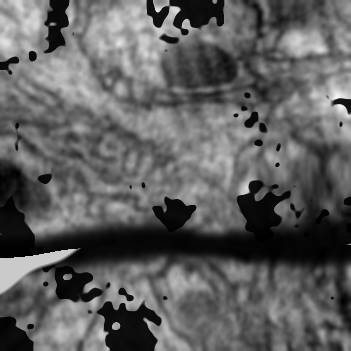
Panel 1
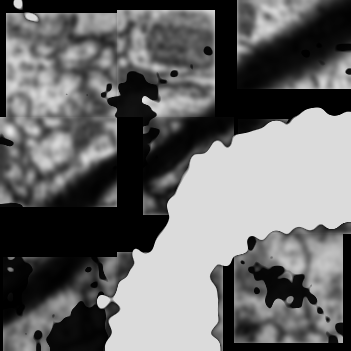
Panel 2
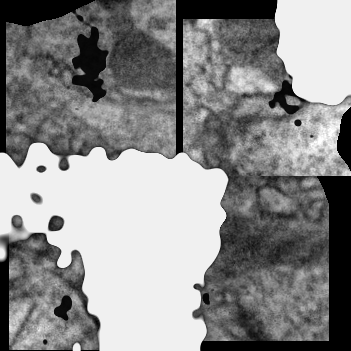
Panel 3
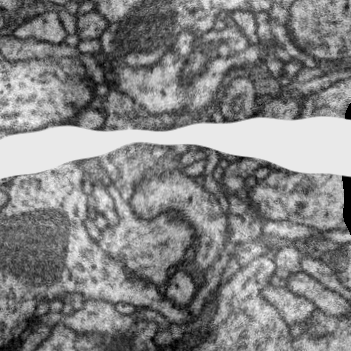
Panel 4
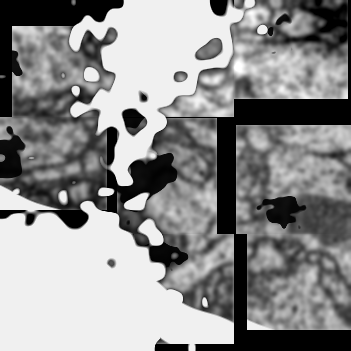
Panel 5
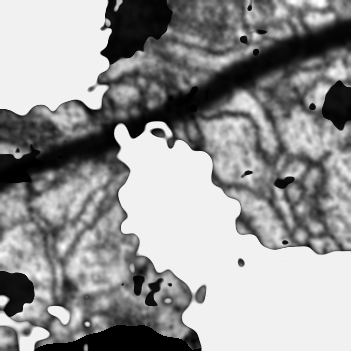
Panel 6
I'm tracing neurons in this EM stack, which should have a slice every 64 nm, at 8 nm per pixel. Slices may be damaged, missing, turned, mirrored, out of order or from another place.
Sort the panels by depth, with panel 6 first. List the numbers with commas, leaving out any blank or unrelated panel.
6, 2, 1, 3, 4, 5

